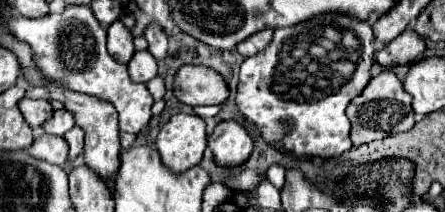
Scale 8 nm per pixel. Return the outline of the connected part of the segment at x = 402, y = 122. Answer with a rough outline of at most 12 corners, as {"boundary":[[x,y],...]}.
{"boundary":[[391,70],[347,106],[353,146],[415,124],[411,96]]}

